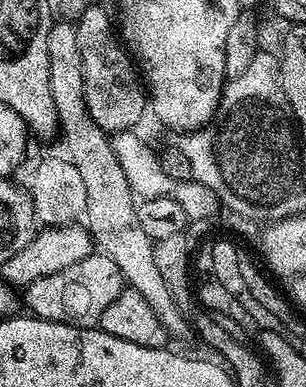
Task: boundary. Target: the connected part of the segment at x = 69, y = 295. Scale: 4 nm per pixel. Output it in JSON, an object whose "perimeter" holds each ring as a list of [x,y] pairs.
{"perimeter":[[[93,253],[70,265],[70,269],[62,269],[62,273],[38,277],[38,281],[34,281],[23,292],[22,303],[32,310],[29,312],[35,318],[65,323],[71,327],[95,328],[102,313],[106,313],[106,305],[111,305],[114,297],[118,297],[118,293],[124,290],[125,286],[124,275],[118,265],[114,265],[110,257]]]}

